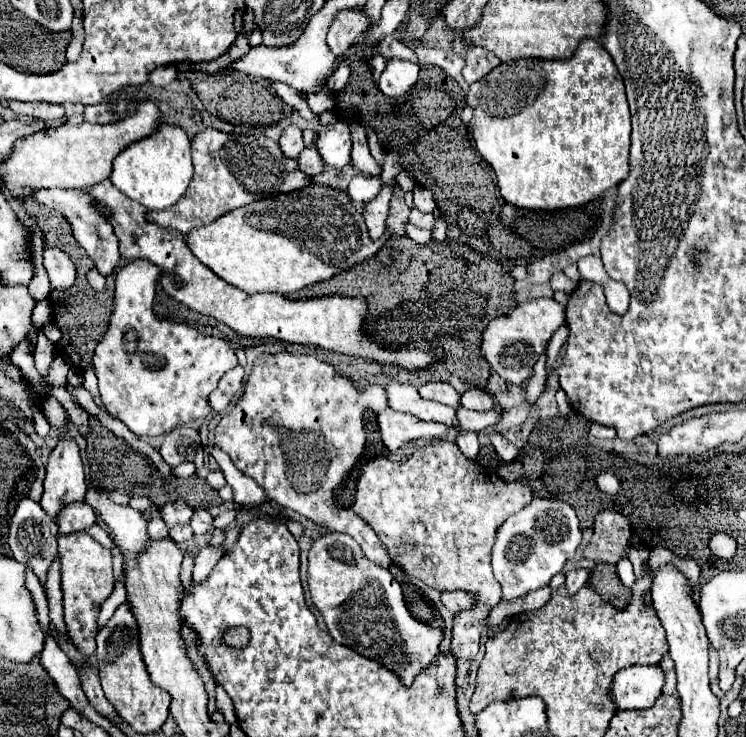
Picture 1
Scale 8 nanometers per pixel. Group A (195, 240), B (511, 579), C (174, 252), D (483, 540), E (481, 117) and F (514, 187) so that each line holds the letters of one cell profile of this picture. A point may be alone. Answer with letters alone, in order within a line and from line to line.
A
B
C
D
E F

